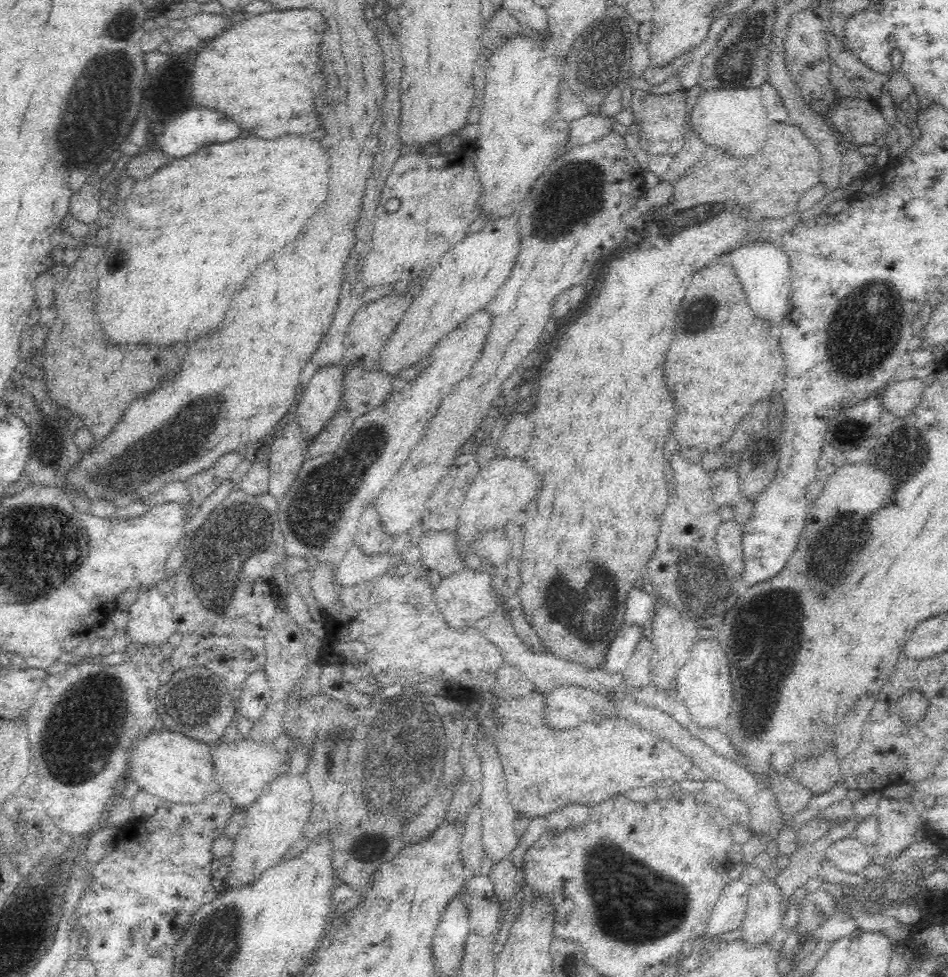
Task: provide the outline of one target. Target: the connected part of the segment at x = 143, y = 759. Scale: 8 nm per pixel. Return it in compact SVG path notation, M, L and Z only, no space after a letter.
M164 727L136 738L133 744L132 752L128 752L129 768L140 789L161 800L184 804L196 804L217 789L213 782L211 745Z

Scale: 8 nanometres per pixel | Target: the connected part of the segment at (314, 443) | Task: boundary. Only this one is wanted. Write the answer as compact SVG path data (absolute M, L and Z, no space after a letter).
M347 409L336 412L326 421L326 426L305 445L305 452L309 456L320 456L324 452L334 452L341 446L344 433L351 427L354 415Z

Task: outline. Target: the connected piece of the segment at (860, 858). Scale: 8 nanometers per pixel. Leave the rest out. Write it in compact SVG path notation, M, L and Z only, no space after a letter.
M856 836L832 842L825 850L825 858L836 868L848 873L861 874L871 862L871 849Z

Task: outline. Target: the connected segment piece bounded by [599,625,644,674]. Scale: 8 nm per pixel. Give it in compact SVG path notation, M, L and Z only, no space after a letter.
M624 625L615 634L605 650L603 663L599 666L610 674L622 673L635 653L639 642L644 638L638 625Z

